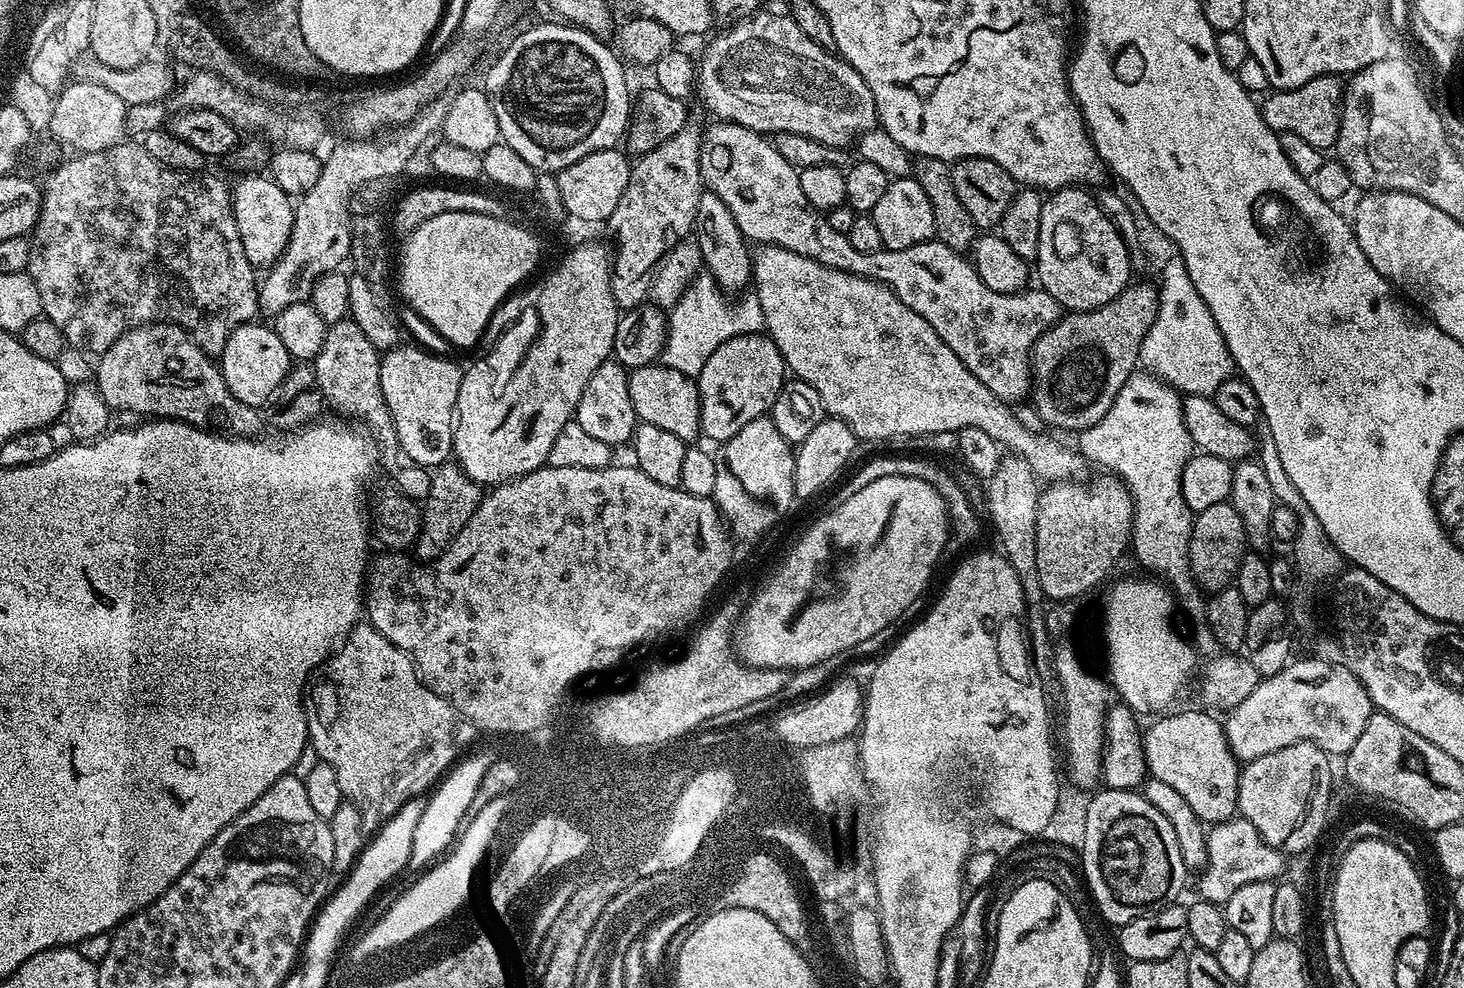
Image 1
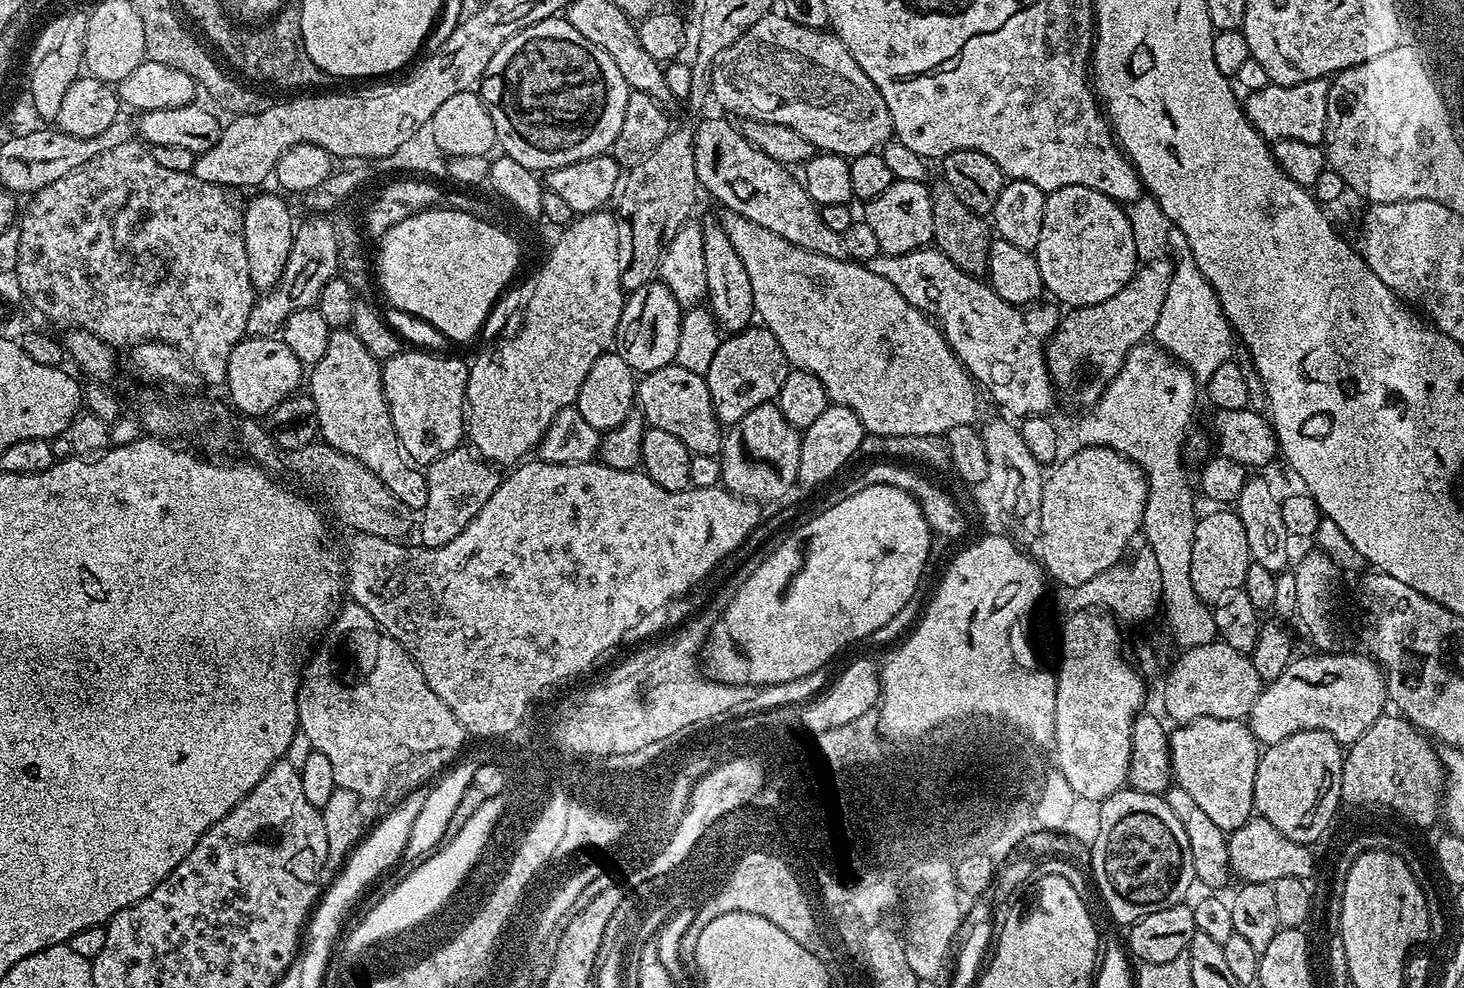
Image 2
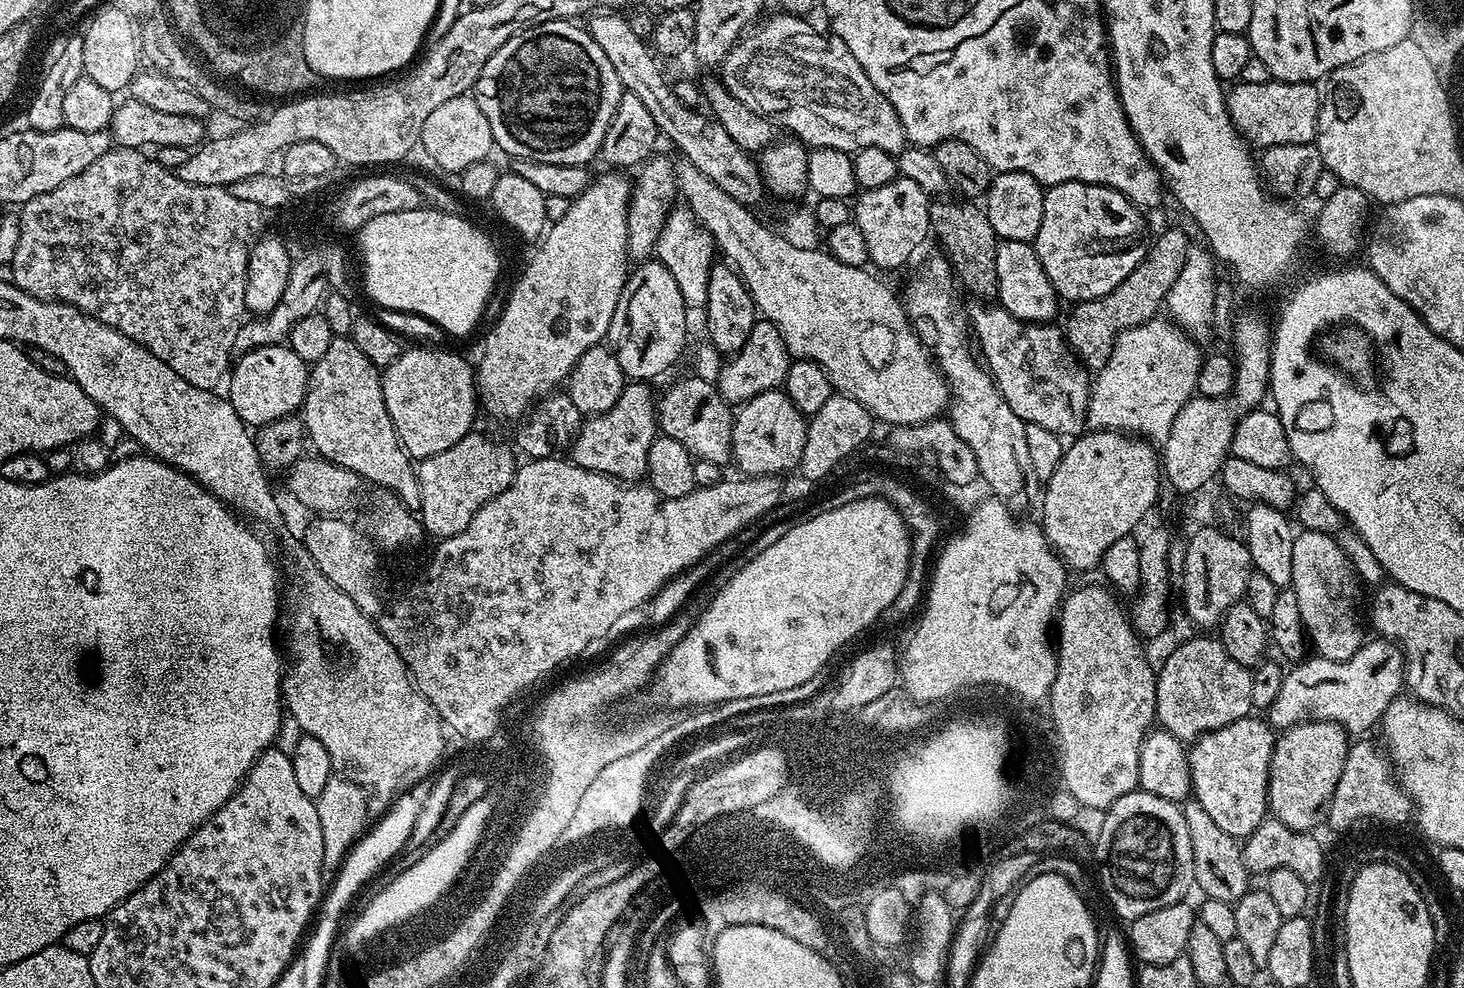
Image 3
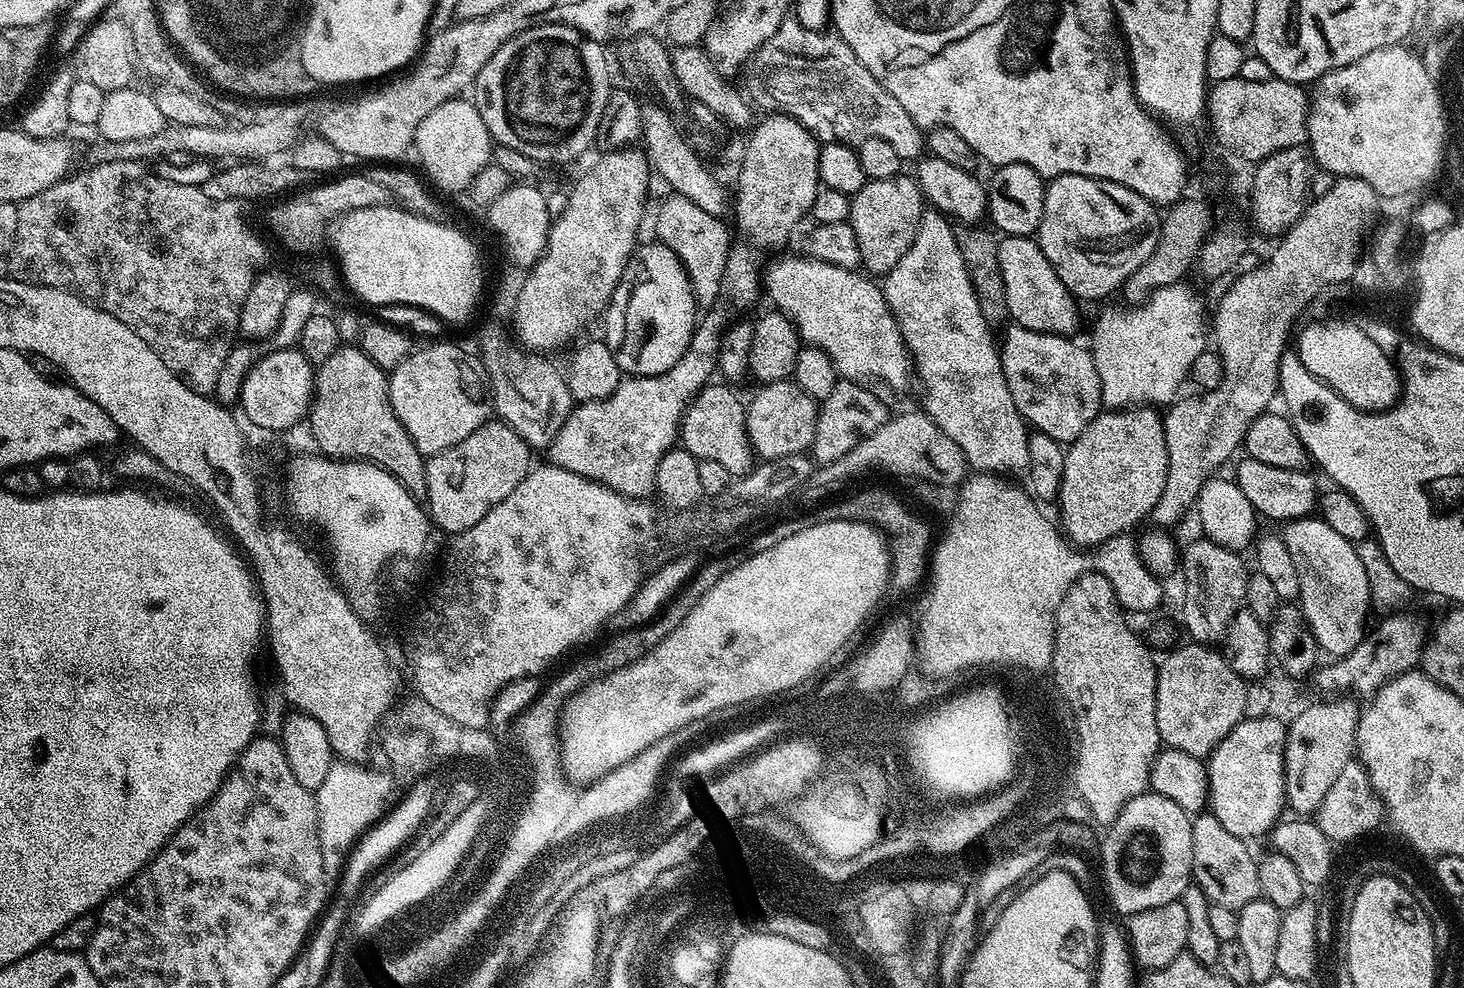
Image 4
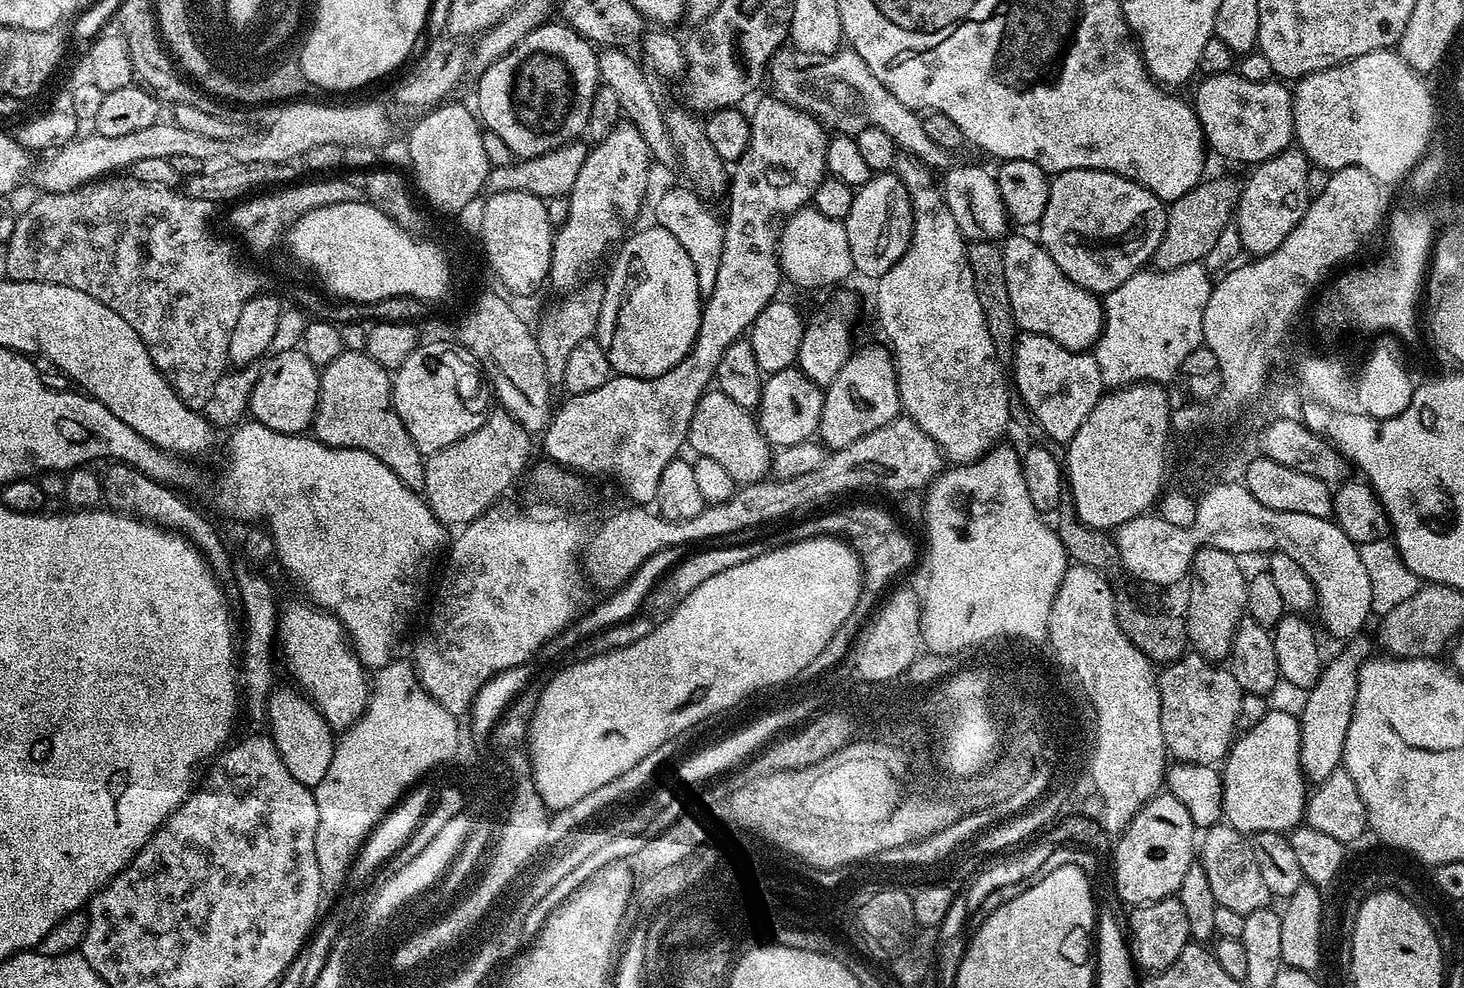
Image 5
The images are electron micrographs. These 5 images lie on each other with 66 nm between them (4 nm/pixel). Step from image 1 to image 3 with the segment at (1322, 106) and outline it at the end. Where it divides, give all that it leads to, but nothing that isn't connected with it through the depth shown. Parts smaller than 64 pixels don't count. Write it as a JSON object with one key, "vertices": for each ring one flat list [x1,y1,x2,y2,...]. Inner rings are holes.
{"vertices":[[1267,80,1261,84,1245,84,1243,82,1235,85,1236,89,1227,93,1228,113,1232,119,1232,125,1236,131,1244,137,1245,141,1253,149,1263,150,1274,146,1286,146,1287,144,1310,144,1315,141,1318,130,1318,114,1320,113,1320,102,1322,92,1315,83,1294,82,1287,84,1285,80]]}

